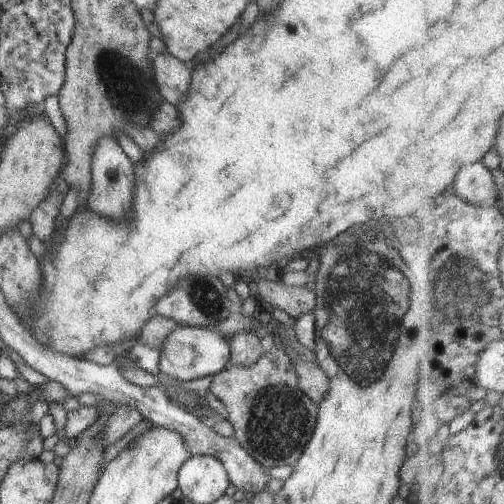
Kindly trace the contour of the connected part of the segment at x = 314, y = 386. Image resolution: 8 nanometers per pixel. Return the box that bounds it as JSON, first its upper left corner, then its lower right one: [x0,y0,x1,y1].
[293,360,330,402]

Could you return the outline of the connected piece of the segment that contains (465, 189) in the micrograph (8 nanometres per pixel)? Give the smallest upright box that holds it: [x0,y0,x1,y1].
[453,161,500,208]

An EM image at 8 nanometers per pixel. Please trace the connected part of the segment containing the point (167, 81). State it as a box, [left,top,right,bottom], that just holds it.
[150,52,190,106]

